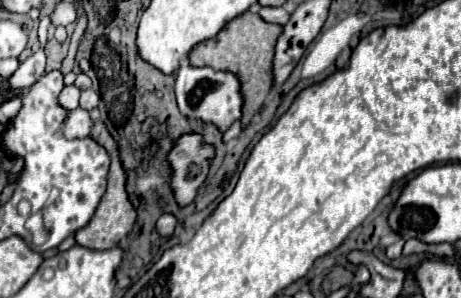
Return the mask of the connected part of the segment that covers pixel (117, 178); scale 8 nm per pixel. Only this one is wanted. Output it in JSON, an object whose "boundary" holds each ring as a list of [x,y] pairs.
{"boundary":[[[102,120],[94,122],[90,136],[92,136],[100,146],[106,148],[106,152],[108,152],[110,158],[112,158],[112,164],[110,164],[110,174],[108,174],[108,190],[106,190],[106,194],[102,196],[102,200],[100,200],[100,204],[98,204],[98,208],[96,208],[92,220],[90,220],[84,228],[80,228],[80,230],[76,232],[76,242],[78,242],[80,246],[92,248],[92,250],[108,250],[108,248],[118,246],[120,240],[132,230],[132,226],[134,226],[134,222],[136,222],[136,210],[134,210],[132,202],[128,200],[128,192],[126,192],[126,186],[124,186],[128,174],[124,174],[124,166],[122,166],[122,162],[120,162],[120,150],[118,150],[118,146],[116,146],[116,140],[112,138],[112,134],[108,134],[108,128],[104,126]]]}

